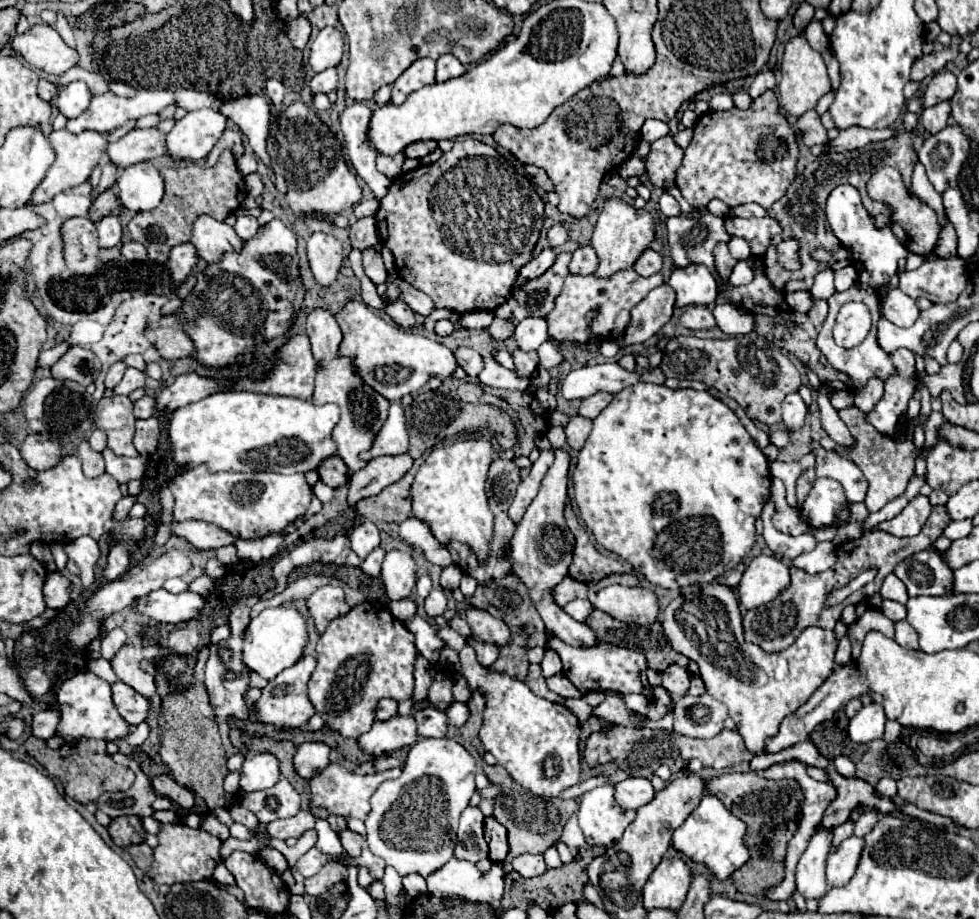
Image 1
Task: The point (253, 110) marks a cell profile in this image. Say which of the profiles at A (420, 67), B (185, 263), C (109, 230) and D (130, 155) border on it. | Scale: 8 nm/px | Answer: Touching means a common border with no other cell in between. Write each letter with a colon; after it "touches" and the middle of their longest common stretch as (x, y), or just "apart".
A: apart
B: apart
C: apart
D: apart

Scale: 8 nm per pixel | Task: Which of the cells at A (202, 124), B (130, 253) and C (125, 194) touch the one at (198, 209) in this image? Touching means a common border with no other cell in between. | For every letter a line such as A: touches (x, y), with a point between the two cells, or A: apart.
A: touches (194, 161)
B: touches (144, 247)
C: touches (162, 196)

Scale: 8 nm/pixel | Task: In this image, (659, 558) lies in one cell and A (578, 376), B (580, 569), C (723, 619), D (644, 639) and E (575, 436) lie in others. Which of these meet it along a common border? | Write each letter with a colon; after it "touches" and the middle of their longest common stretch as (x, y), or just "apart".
A: touches (626, 387)
B: touches (586, 528)
C: touches (697, 584)
D: apart
E: touches (588, 436)

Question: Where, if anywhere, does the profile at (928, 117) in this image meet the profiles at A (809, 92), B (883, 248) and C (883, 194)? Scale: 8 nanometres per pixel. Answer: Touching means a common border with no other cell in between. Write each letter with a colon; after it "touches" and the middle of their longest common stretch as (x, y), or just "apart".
A: apart
B: apart
C: apart

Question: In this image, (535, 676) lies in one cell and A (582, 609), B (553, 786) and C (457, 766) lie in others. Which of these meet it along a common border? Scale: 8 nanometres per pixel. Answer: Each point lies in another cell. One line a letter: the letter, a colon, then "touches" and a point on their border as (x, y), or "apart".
A: apart
B: touches (539, 696)
C: apart

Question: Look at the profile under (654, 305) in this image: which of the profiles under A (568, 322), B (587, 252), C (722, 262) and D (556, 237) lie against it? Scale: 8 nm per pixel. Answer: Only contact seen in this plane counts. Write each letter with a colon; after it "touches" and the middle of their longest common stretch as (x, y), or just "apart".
A: touches (634, 307)
B: apart
C: apart
D: apart

